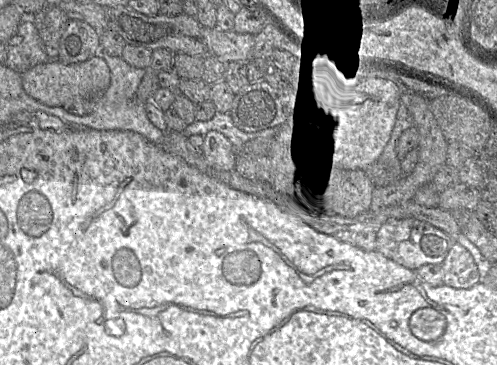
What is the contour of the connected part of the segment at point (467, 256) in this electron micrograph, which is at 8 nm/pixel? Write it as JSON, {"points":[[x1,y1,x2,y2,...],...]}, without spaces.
{"points":[[452,244,444,261,443,283,454,288,469,288,480,282,480,274,472,255,462,245]]}

